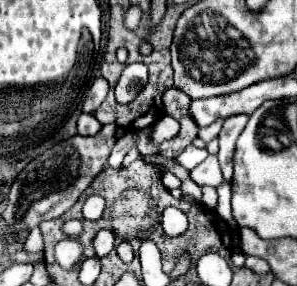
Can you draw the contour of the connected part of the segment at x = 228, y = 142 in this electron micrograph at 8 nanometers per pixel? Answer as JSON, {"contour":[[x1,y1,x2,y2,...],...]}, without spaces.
{"contour":[[239,114,239,116,231,116,225,120,221,132,219,132,219,164,221,164,221,172,225,182,233,180,233,152,235,152,235,142,239,138,239,134,243,132,245,124,247,124,247,116]]}

